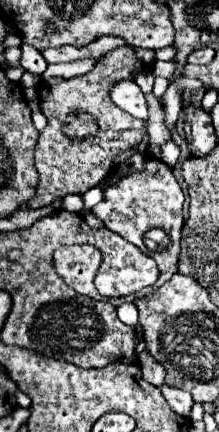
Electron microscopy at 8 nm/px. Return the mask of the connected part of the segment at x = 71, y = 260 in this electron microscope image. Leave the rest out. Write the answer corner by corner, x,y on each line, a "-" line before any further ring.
83,244
61,247
54,251
54,269
56,273
64,279
68,287
72,287
80,295
88,295
96,301
108,301
118,307
127,302
134,302
136,297
144,297
154,289
146,287
138,293
134,293
134,298
106,299
104,295
98,293
94,287
94,279
102,262
101,252
95,247

